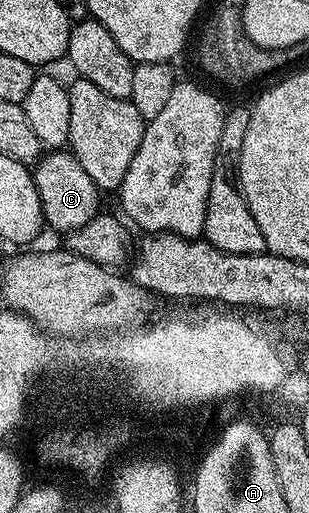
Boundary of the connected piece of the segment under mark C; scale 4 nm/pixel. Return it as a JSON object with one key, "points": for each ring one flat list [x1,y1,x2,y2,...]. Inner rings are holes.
{"points":[[48,151,43,154,32,169,32,178,38,187,38,199,42,203,45,226,57,229,60,235,72,233,89,223,101,212,101,190,97,189,94,179,82,171,82,163,71,151]]}

